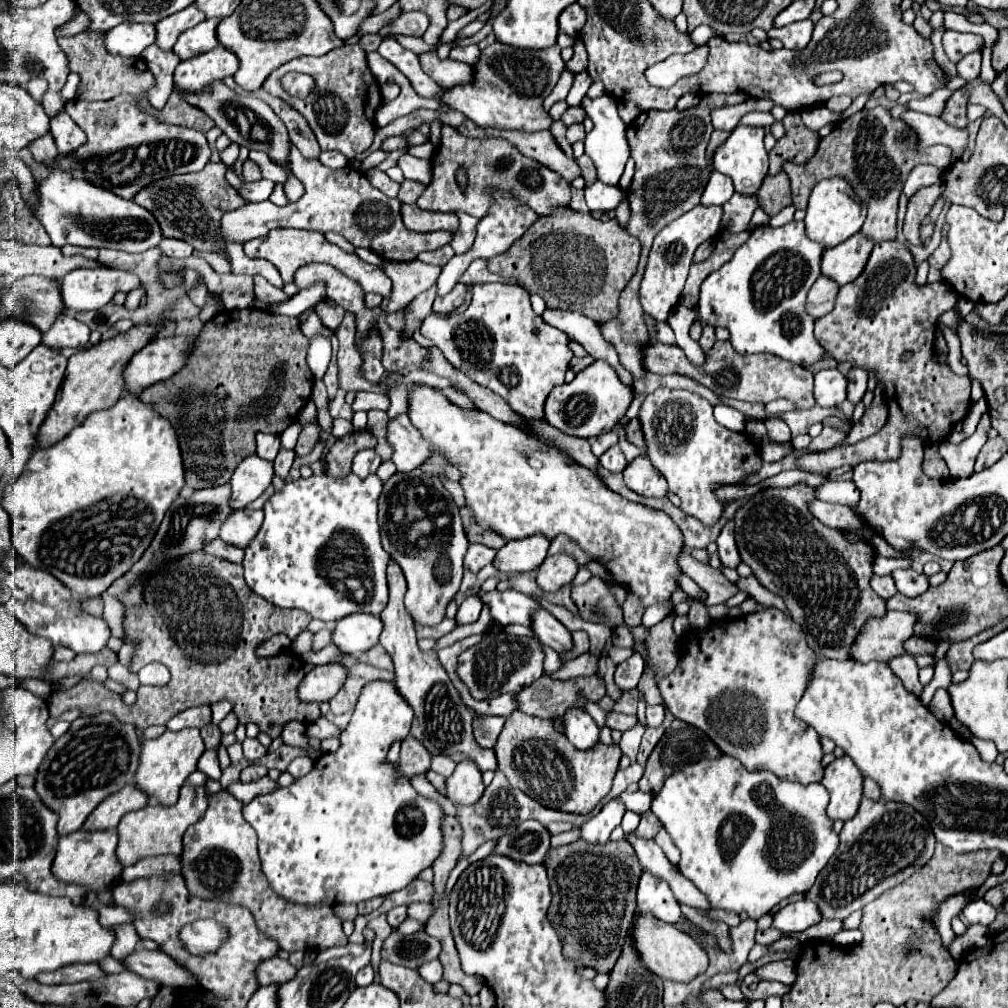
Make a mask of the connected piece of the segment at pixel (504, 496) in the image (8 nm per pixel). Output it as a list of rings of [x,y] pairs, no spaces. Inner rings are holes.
[[[412,388],[408,408],[412,424],[432,442],[434,452],[444,452],[450,462],[460,468],[460,484],[466,492],[468,508],[474,512],[480,526],[500,532],[506,540],[520,540],[532,534],[544,534],[552,540],[558,534],[568,534],[584,552],[608,568],[620,584],[640,596],[644,606],[672,604],[672,592],[678,590],[676,578],[682,574],[676,564],[676,552],[680,552],[682,540],[680,530],[672,524],[672,520],[668,520],[668,516],[664,516],[664,512],[624,500],[606,484],[600,484],[588,468],[576,464],[570,456],[564,456],[564,452],[548,448],[538,440],[528,440],[528,436],[516,432],[516,428],[500,424],[500,420],[488,416],[486,412],[458,408],[434,388]]]

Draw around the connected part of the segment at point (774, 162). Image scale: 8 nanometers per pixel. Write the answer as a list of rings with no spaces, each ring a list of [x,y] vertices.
[[[796,110],[788,112],[782,124],[786,126],[786,136],[780,138],[778,144],[768,152],[770,154],[768,174],[780,174],[784,162],[796,162],[796,164],[808,162],[814,156],[820,142],[818,134],[802,124],[800,112]]]

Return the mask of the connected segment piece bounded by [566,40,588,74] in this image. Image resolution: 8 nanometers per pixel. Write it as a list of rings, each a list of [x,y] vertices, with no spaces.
[[[576,40],[574,44],[574,56],[572,60],[566,62],[566,70],[572,72],[572,74],[578,74],[578,72],[584,72],[586,70],[586,52],[584,52],[584,44],[580,44],[580,40]]]

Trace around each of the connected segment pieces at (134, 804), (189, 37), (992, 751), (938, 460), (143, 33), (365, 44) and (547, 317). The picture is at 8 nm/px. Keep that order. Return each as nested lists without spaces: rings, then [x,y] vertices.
[[[126,784],[124,788],[120,788],[118,792],[102,800],[102,804],[98,804],[96,810],[86,818],[82,828],[84,830],[102,830],[102,828],[114,830],[124,814],[144,808],[148,802],[150,798],[146,792],[136,788],[134,784]]]
[[[208,18],[200,24],[196,24],[194,28],[182,32],[174,46],[174,52],[180,56],[180,60],[188,60],[202,52],[212,50],[218,44],[218,38],[216,38],[218,24],[220,24],[218,18]]]
[[[972,738],[970,742],[976,746],[976,750],[978,750],[978,754],[980,754],[980,758],[982,758],[984,762],[994,762],[994,760],[996,760],[998,750],[996,750],[994,742],[982,740],[982,738]]]
[[[928,444],[924,448],[924,464],[922,464],[922,468],[924,468],[926,476],[930,476],[930,478],[942,480],[942,478],[948,478],[950,476],[946,462],[938,454],[938,444]]]
[[[126,22],[106,32],[106,48],[110,54],[140,58],[142,50],[146,50],[156,40],[154,24],[134,24]]]
[[[366,34],[360,39],[359,44],[366,54],[368,54],[377,51],[382,40],[382,36],[378,34]]]
[[[546,308],[542,314],[542,320],[558,330],[562,330],[570,340],[576,340],[584,346],[584,350],[592,356],[592,358],[602,358],[606,360],[612,368],[616,368],[618,376],[622,378],[622,382],[632,386],[632,374],[628,370],[622,368],[622,364],[618,362],[616,350],[612,348],[612,344],[608,344],[604,340],[604,336],[600,334],[600,328],[594,320],[588,320],[584,314],[580,312],[570,312],[570,310],[550,310]]]

